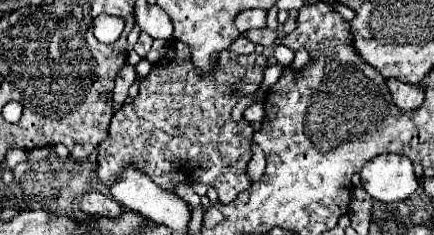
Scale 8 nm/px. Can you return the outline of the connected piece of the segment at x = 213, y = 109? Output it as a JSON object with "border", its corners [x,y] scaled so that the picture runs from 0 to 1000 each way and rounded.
{"border":[[[396,170],[387,221],[378,230],[378,247],[369,247],[369,255],[350,281],[346,315],[323,349],[323,391],[318,391],[318,409],[313,409],[304,434],[295,434],[295,443],[281,443],[281,451],[267,468],[267,485],[263,485],[263,502],[258,502],[258,528],[253,528],[253,579],[226,621],[226,757],[230,757],[230,774],[235,774],[244,800],[253,800],[253,783],[258,783],[263,766],[272,766],[272,749],[281,740],[281,723],[290,723],[290,706],[313,706],[323,732],[336,732],[336,749],[350,749],[350,766],[355,766],[373,809],[401,817],[410,783],[465,774],[465,783],[475,783],[475,791],[493,791],[493,800],[498,800],[502,851],[507,851],[512,868],[530,868],[553,817],[562,817],[562,809],[581,783],[581,766],[571,757],[567,732],[571,732],[571,689],[581,681],[581,638],[576,638],[576,621],[581,621],[581,570],[585,570],[585,545],[581,545],[576,519],[567,519],[567,511],[539,519],[539,511],[535,511],[535,460],[548,443],[553,417],[562,417],[567,400],[576,400],[576,391],[585,391],[585,383],[594,383],[594,374],[604,366],[613,281],[618,281],[618,255],[613,255],[604,230],[571,230],[571,238],[562,238],[562,230],[539,230],[539,221],[516,213],[516,238],[512,238],[512,255],[507,255],[507,272],[502,272],[502,298],[498,298],[488,323],[479,323],[479,332],[456,332],[452,306],[447,306],[447,281],[442,281],[442,264],[438,264],[438,204],[433,204],[424,179],[415,179],[415,170]]]}

